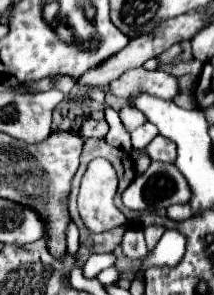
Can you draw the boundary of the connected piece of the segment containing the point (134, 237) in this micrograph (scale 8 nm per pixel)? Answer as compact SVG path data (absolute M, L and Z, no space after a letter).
M140 227L128 229L128 233L124 233L122 247L124 247L124 253L130 259L134 259L134 261L144 259L144 253L148 253L148 247L146 247L146 241L144 241L144 231Z

